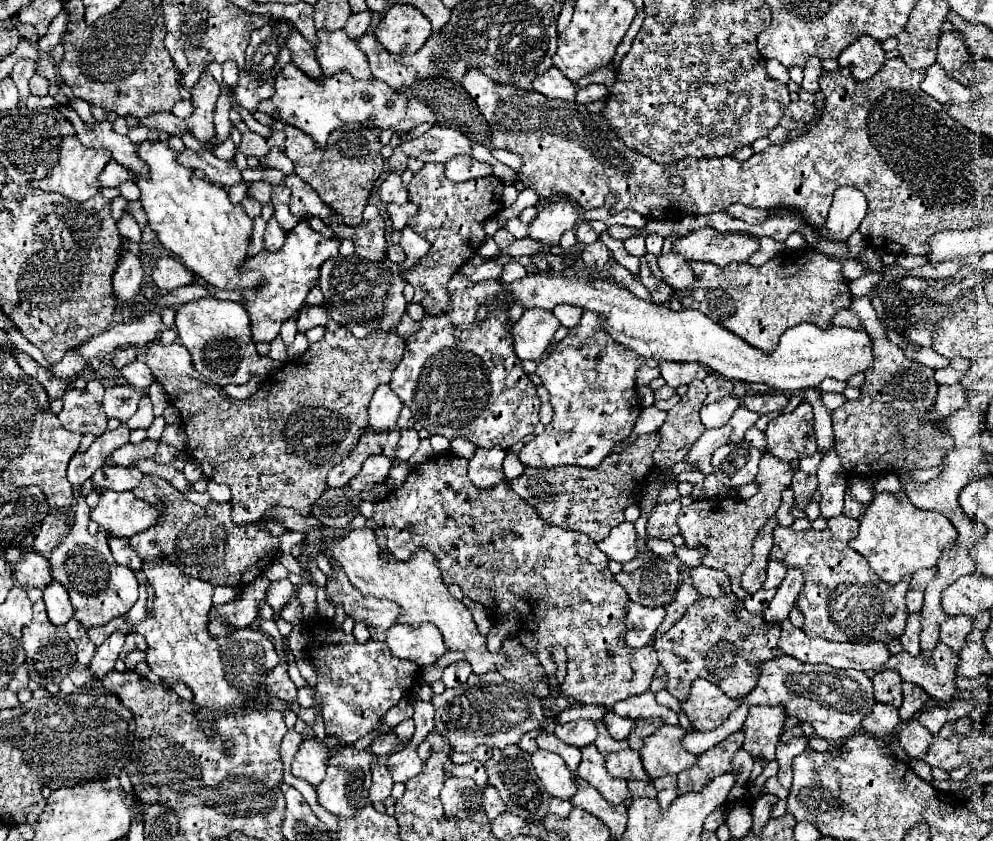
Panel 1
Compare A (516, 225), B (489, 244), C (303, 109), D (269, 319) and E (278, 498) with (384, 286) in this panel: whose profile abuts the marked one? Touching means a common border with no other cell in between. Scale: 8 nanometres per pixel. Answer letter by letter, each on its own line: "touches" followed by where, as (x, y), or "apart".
A: apart
B: apart
C: apart
D: touches (320, 267)
E: touches (367, 334)

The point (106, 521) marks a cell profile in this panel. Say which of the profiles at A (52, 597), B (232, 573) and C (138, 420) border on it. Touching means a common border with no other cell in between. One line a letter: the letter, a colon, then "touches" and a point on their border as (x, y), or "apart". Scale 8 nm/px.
A: apart
B: touches (150, 504)
C: apart

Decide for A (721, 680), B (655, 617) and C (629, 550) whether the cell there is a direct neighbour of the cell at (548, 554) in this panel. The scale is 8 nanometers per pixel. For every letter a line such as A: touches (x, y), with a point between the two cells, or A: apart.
A: touches (656, 654)
B: touches (625, 632)
C: touches (602, 551)

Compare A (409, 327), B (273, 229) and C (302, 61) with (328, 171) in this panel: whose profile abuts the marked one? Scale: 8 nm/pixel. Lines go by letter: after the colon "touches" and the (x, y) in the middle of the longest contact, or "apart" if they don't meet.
A: apart
B: apart
C: apart

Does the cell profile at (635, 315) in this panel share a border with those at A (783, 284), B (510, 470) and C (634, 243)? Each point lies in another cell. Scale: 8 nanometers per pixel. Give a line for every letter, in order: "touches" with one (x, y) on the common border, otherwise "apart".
A: touches (744, 339)
B: apart
C: apart

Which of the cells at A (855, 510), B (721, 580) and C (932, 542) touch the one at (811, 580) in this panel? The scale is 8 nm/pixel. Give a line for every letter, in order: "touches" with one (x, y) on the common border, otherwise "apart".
A: touches (850, 517)
B: apart
C: touches (868, 561)

